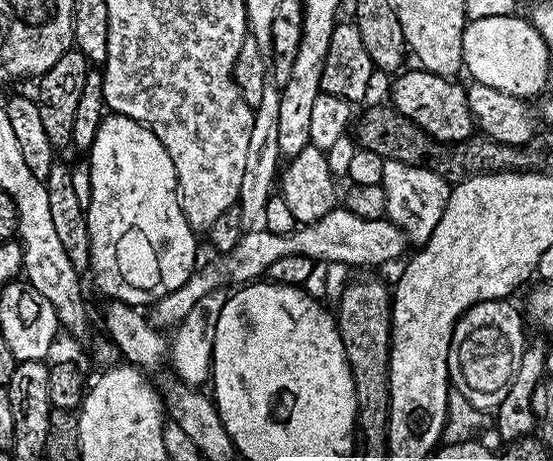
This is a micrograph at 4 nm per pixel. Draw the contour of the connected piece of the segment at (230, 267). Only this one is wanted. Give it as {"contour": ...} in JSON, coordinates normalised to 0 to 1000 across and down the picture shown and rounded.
{"contour":[[[620,447],[599,451],[566,486],[537,492],[533,503],[519,503],[515,512],[483,499],[443,503],[420,542],[391,560],[398,564],[373,575],[369,584],[363,579],[349,588],[345,603],[325,616],[322,629],[300,638],[273,662],[271,696],[277,709],[291,716],[304,716],[309,703],[311,709],[324,705],[344,681],[344,672],[351,672],[351,662],[389,625],[439,620],[468,610],[495,568],[519,553],[553,553],[570,568],[586,564],[588,575],[615,570],[637,581],[665,581],[671,573],[702,573],[707,564],[720,562],[731,538],[734,540],[734,523],[727,499],[712,490],[707,477],[647,473],[647,464]]]}

